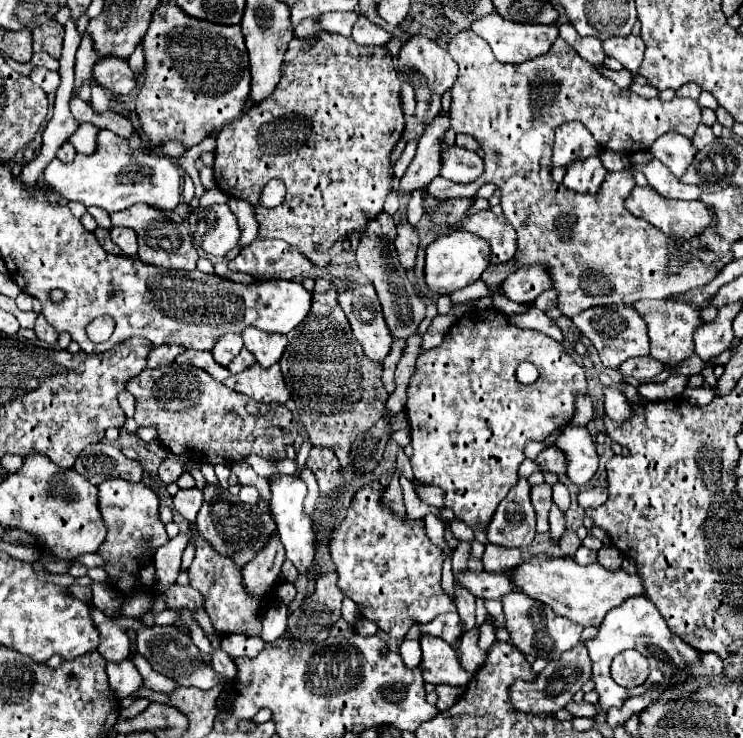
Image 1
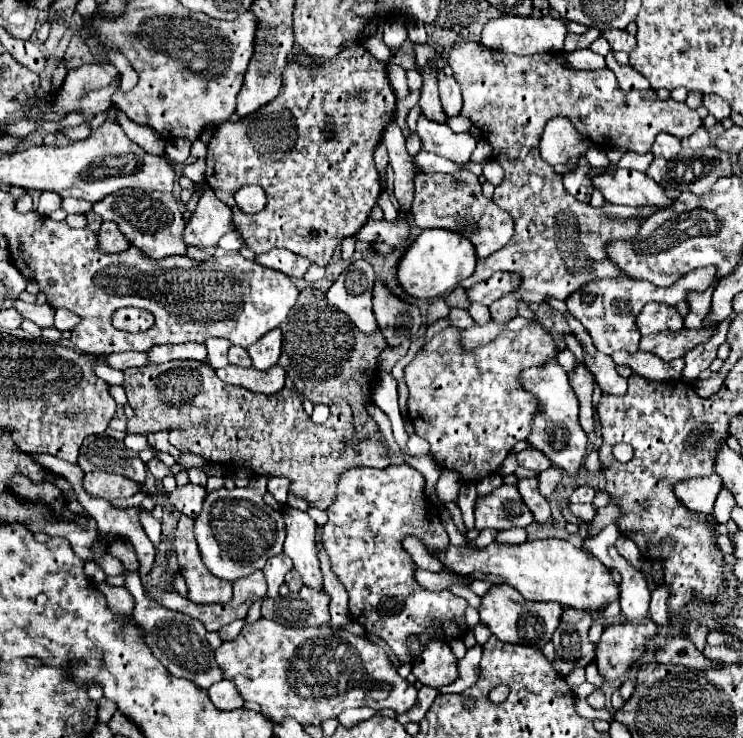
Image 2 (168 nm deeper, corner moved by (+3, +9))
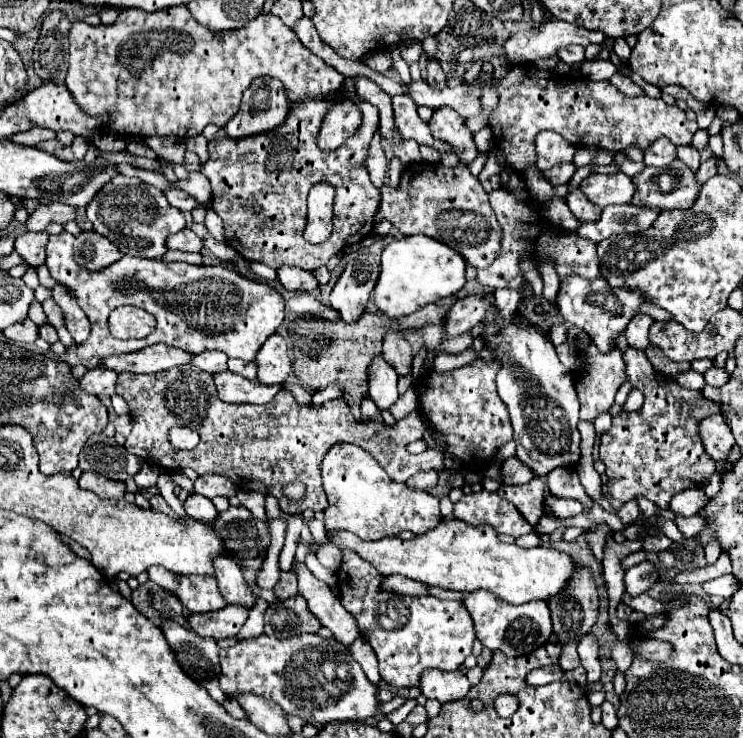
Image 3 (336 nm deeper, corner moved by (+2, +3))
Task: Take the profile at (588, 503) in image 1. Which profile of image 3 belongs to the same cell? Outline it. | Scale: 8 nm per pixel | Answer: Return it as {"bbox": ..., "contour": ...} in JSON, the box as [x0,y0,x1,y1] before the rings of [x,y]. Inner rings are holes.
{"bbox":[544,494,582,518],"contour":[[[548,494],[544,498],[544,510],[554,516],[554,518],[570,518],[570,516],[576,516],[582,512],[582,504],[580,502],[574,502],[574,500],[564,500],[564,498],[556,498],[552,494]]]}

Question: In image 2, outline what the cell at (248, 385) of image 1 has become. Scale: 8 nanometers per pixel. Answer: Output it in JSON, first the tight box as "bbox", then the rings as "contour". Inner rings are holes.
{"bbox":[215,364,285,394],"contour":[[[275,364],[269,370],[255,370],[255,368],[241,368],[241,366],[225,366],[215,370],[215,374],[233,386],[243,386],[251,392],[273,394],[285,386],[285,370]]]}

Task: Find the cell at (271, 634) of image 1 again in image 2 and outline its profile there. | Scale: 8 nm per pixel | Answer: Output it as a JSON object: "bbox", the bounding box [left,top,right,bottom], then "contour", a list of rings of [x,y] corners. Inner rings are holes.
{"bbox":[263,552,293,598],"contour":[[[283,552],[267,560],[267,564],[265,564],[265,568],[263,568],[265,578],[267,578],[267,584],[269,584],[269,588],[267,588],[267,598],[279,596],[279,586],[283,584],[283,578],[285,578],[285,574],[287,574],[291,568],[293,568],[293,564],[291,564],[291,560],[289,560]]]}

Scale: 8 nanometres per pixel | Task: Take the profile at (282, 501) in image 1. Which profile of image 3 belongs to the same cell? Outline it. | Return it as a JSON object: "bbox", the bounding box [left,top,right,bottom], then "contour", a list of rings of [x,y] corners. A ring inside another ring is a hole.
{"bbox":[298,564,360,646],"contour":[[[304,564],[298,570],[298,594],[306,598],[308,610],[320,620],[324,628],[332,632],[332,636],[350,646],[356,638],[360,638],[360,630],[354,622],[354,616],[344,610],[340,600],[332,594],[326,582],[320,582]]]}

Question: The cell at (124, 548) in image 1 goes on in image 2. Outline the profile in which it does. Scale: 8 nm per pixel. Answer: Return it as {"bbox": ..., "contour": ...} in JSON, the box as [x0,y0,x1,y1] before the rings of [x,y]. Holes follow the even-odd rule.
{"bbox":[83,472,141,500],"contour":[[[109,472],[85,474],[83,486],[91,496],[105,498],[105,500],[131,498],[141,490],[141,484],[137,484],[125,476],[119,476],[119,474],[109,474]]]}

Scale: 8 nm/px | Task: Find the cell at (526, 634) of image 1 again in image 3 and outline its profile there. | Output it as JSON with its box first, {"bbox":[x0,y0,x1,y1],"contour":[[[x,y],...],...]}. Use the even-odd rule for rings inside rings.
{"bbox":[462,590,552,656],"contour":[[[478,590],[478,592],[470,592],[462,604],[474,620],[476,638],[482,642],[482,646],[490,650],[502,650],[502,652],[518,650],[518,656],[530,654],[538,646],[546,644],[552,634],[550,610],[544,600],[534,600],[534,602],[514,606],[514,604],[502,602],[502,598],[494,598],[494,594],[486,590]]]}

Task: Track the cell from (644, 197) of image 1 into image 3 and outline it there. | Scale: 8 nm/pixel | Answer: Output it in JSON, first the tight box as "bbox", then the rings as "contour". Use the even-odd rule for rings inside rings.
{"bbox":[580,174,634,208],"contour":[[[590,174],[580,182],[580,190],[586,194],[586,198],[604,208],[608,204],[630,204],[630,198],[634,194],[634,184],[626,174]]]}

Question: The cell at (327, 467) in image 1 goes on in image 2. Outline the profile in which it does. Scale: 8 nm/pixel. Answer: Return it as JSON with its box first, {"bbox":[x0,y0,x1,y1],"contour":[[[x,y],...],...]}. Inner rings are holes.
{"bbox":[123,360,389,510],"contour":[[[173,360],[165,364],[147,364],[139,368],[125,370],[123,388],[129,398],[129,406],[135,410],[135,416],[129,420],[127,430],[131,434],[147,434],[147,432],[169,432],[169,442],[185,452],[193,452],[205,456],[213,462],[225,462],[227,466],[235,468],[253,468],[255,474],[269,474],[269,476],[285,476],[291,480],[289,494],[303,496],[311,506],[319,510],[327,510],[337,496],[337,482],[345,470],[359,468],[359,466],[373,466],[385,468],[389,466],[389,450],[377,440],[363,440],[355,448],[345,448],[343,444],[349,442],[355,434],[351,408],[343,398],[335,398],[329,408],[331,416],[325,424],[315,426],[301,406],[299,392],[283,388],[273,396],[261,396],[249,392],[245,388],[225,386],[217,380],[217,374],[205,362],[193,360]]]}

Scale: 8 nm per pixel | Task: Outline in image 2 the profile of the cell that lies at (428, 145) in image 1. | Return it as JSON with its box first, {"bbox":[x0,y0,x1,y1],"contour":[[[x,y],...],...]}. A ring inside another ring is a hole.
{"bbox":[439,72,461,116],"contour":[[[441,72],[441,80],[439,80],[439,92],[441,92],[441,106],[445,116],[457,116],[461,112],[461,90],[459,84],[445,76]]]}

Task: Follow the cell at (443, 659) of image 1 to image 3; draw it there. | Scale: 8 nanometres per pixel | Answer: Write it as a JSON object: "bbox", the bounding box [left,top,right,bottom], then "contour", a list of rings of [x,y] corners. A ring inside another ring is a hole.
{"bbox":[422,670,470,704],"contour":[[[426,670],[426,674],[422,674],[422,694],[426,698],[438,700],[440,704],[462,700],[466,698],[468,690],[470,682],[460,670],[454,672]]]}

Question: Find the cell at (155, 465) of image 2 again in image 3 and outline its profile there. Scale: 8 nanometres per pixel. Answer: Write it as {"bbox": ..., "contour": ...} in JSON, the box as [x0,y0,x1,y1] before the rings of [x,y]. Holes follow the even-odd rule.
{"bbox":[134,464,160,490],"contour":[[[144,464],[144,466],[140,468],[140,472],[134,476],[134,482],[136,482],[138,490],[144,490],[144,488],[152,488],[152,486],[156,486],[158,474],[160,474],[160,468],[158,468],[156,464]]]}

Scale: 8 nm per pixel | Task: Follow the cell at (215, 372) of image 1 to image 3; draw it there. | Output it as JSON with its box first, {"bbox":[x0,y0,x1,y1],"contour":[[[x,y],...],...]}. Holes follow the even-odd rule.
{"bbox":[100,344,192,374],"contour":[[[154,344],[146,346],[144,350],[130,352],[130,354],[118,354],[110,358],[102,358],[100,364],[114,372],[132,372],[132,374],[156,374],[160,370],[168,370],[174,366],[188,364],[192,354],[186,354],[182,350],[174,350],[170,346]]]}

